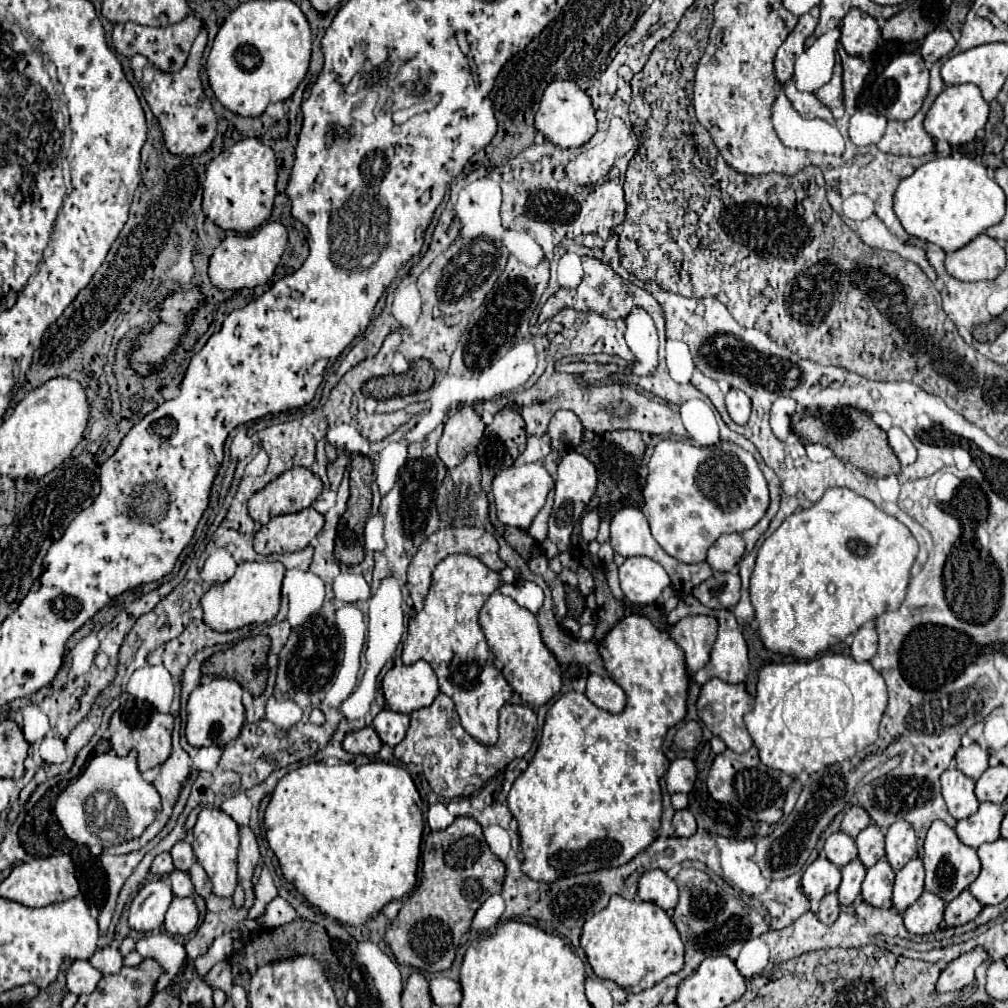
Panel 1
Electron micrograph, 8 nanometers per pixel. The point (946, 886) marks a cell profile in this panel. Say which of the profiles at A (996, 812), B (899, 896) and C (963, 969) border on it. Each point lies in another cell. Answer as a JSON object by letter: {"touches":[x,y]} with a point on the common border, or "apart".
{"A":{"touches":[962,841]},"B":{"touches":[924,872]},"C":"apart"}

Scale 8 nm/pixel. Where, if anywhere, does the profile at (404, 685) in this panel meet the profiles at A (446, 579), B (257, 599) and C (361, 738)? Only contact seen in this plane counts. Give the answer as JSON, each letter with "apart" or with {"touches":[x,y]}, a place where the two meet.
{"A":{"touches":[430,665]},"B":"apart","C":"apart"}

